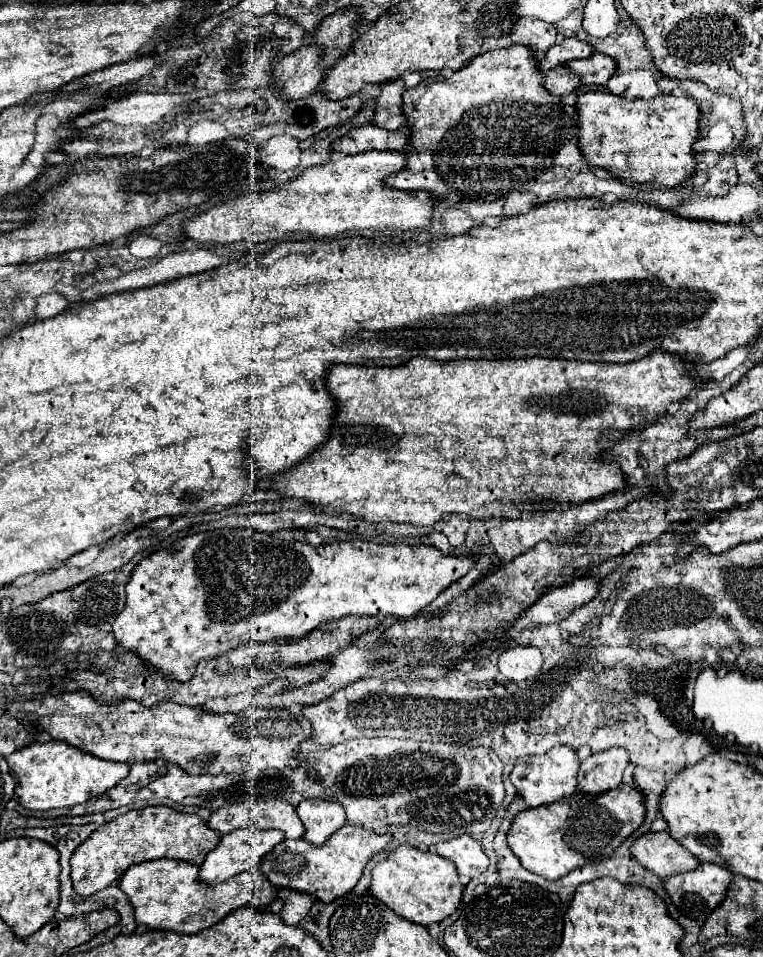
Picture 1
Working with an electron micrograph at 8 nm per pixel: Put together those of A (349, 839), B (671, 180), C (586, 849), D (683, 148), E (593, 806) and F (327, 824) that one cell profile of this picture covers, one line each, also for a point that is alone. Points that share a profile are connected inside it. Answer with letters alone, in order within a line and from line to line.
A
B D
C E
F

